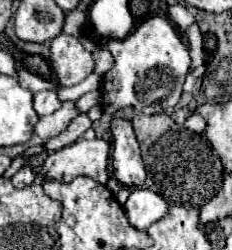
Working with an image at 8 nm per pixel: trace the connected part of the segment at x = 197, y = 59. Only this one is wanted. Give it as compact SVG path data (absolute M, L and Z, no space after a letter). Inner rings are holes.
M193 23L191 27L187 27L185 35L189 39L189 51L191 51L191 69L189 71L193 71L195 67L203 65L203 37L201 37L199 25Z

